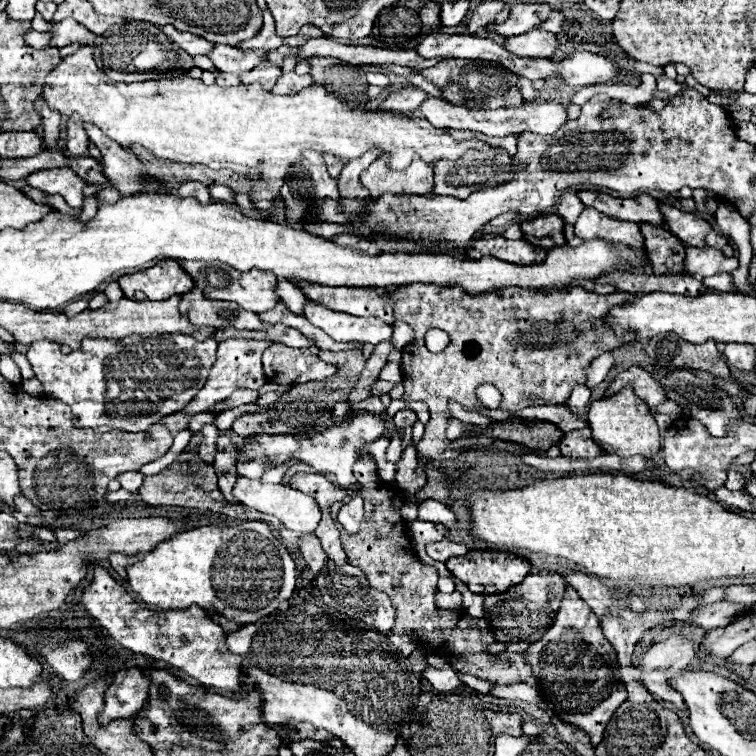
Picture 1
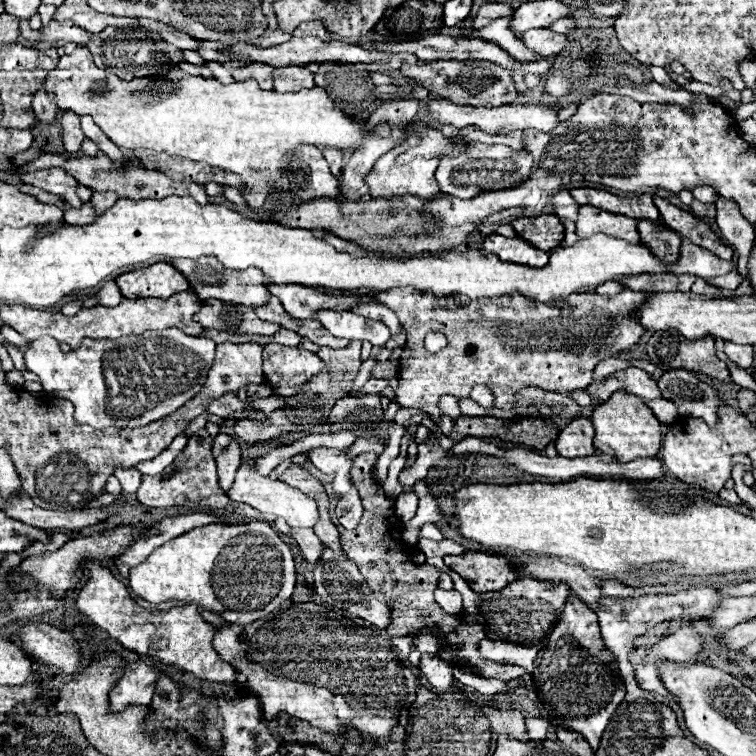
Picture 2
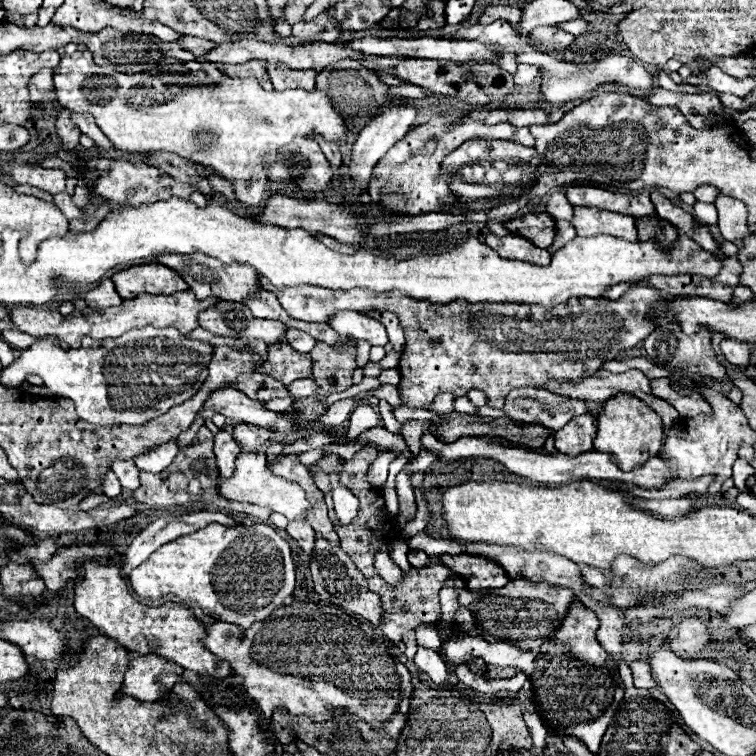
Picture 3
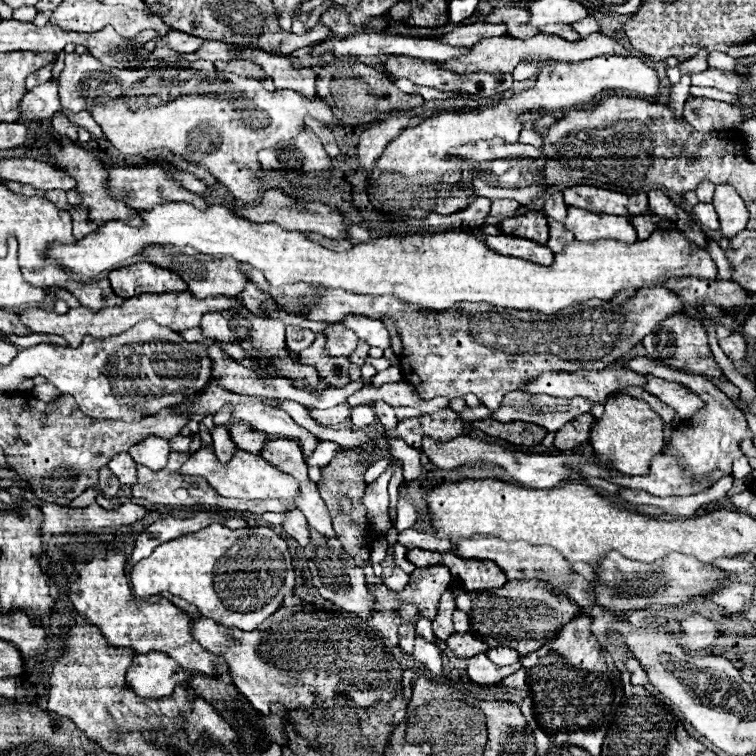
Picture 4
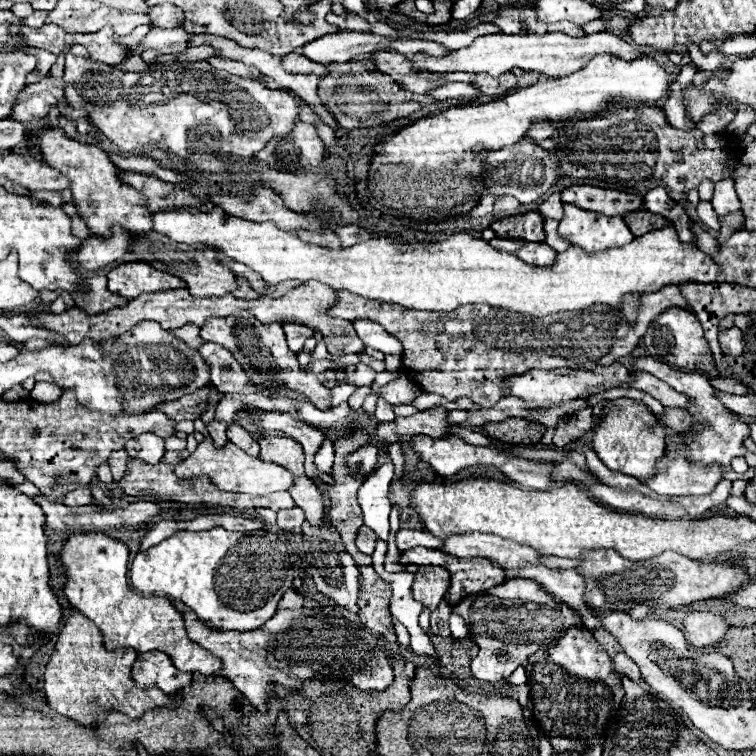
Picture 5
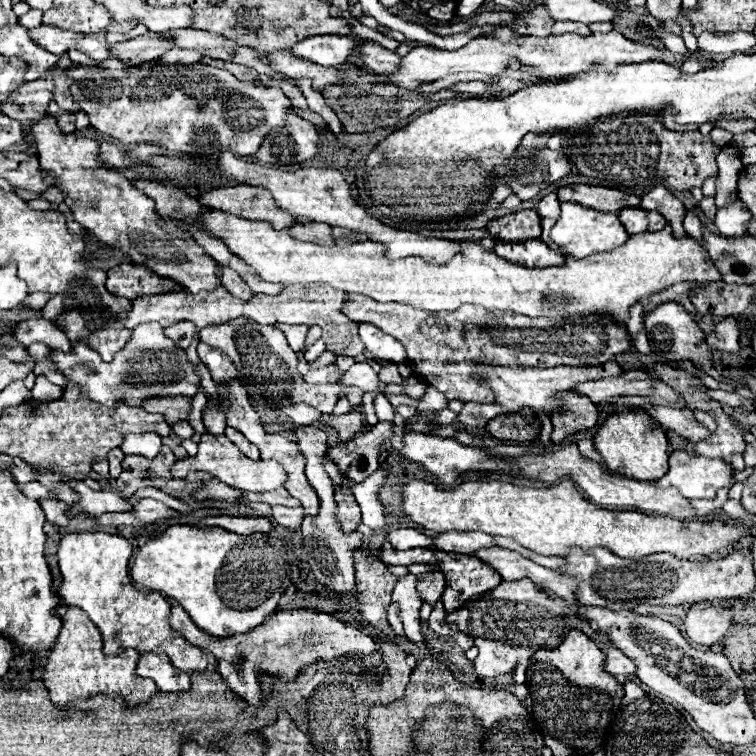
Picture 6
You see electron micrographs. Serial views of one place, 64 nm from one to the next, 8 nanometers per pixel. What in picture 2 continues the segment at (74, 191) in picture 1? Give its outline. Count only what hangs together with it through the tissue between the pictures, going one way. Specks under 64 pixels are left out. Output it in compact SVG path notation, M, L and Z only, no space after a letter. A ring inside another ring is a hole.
M48 168L48 170L36 170L36 172L26 172L26 174L20 174L20 180L24 184L32 184L36 188L42 188L50 194L56 194L56 196L62 196L66 198L66 202L72 206L72 208L80 208L80 198L76 194L76 188L78 188L78 182L76 178L72 178L66 170L56 170L56 168Z

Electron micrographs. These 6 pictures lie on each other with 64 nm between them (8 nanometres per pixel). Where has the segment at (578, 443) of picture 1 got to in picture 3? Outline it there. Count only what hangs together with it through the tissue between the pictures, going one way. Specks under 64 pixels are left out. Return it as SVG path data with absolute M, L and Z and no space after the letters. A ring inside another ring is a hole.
M590 414L576 416L572 418L572 422L568 422L562 430L556 432L556 450L568 456L592 452L594 434L594 418Z

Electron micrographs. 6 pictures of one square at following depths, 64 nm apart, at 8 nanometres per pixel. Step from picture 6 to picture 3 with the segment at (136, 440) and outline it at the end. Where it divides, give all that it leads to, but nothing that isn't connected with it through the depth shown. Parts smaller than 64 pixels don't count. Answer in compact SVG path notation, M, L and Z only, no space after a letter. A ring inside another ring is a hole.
M172 440L172 442L166 442L162 446L158 446L156 450L148 452L148 454L142 454L138 456L134 462L136 466L142 470L142 472L150 472L150 474L160 474L162 470L166 470L172 462L172 458L180 452L180 446L178 446L178 440Z

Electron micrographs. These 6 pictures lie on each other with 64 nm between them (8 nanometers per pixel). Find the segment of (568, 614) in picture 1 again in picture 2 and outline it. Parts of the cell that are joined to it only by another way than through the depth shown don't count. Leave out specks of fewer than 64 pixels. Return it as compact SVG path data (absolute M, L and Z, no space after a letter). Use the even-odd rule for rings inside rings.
M576 594L568 596L558 624L536 646L522 650L522 646L510 642L482 640L480 654L494 662L520 664L526 668L534 678L542 716L548 718L552 726L580 732L590 742L592 750L598 750L602 732L618 704L624 700L626 690L618 674L616 658L610 650L606 650L604 640L600 638L596 614L580 598L576 598Z

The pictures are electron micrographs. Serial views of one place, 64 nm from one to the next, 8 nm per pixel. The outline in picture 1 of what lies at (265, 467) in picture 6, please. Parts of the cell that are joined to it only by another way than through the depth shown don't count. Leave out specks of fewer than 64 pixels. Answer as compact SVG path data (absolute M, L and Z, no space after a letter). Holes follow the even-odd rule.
M238 478L232 494L248 508L254 508L262 514L272 514L276 516L288 530L294 532L314 532L316 526L320 524L320 508L316 506L316 500L312 500L308 494L294 490L290 486L282 484L264 484L260 480L248 480L248 478Z

